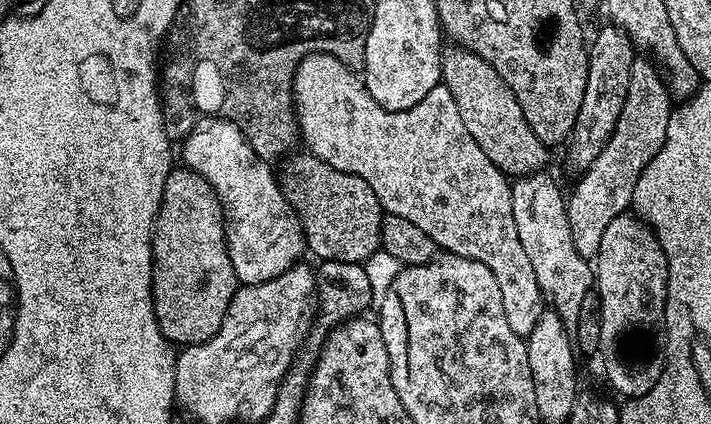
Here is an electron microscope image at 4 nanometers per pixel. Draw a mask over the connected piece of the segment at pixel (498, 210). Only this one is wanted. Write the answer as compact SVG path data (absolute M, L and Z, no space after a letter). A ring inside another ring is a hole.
M319 52L310 54L298 66L292 83L292 98L296 106L296 127L302 137L302 144L305 144L303 147L312 155L329 163L335 170L362 178L377 194L378 202L381 203L387 215L414 222L414 226L419 226L424 233L430 234L430 238L434 238L437 249L453 256L482 262L482 266L486 266L494 274L494 278L498 281L498 290L502 290L502 302L506 306L506 322L510 322L510 330L514 330L514 334L519 336L528 337L534 330L534 326L538 326L538 318L546 311L546 304L542 299L538 278L534 274L534 266L530 266L530 258L526 258L526 250L522 250L522 242L518 242L518 229L514 226L512 186L509 177L500 172L498 166L494 166L494 162L486 158L486 154L482 154L482 146L478 146L478 142L470 138L466 125L462 123L462 114L458 114L458 102L454 102L454 94L450 94L447 86L443 82L437 84L434 90L430 90L430 94L426 94L426 98L422 98L422 102L418 102L418 106L410 110L387 112L382 106L378 106L378 102L374 102L374 98L370 98L370 90L366 90L363 79L353 69L347 68L337 56L332 56L329 52Z

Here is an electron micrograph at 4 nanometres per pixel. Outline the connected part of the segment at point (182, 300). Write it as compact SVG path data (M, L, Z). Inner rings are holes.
M173 167L164 183L162 202L152 227L152 305L158 326L169 344L187 346L214 338L214 334L218 334L218 326L222 326L222 318L226 318L226 310L237 287L238 281L228 253L224 210L216 191L191 168Z

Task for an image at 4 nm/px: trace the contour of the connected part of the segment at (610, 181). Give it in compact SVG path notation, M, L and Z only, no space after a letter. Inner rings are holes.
M634 59L633 68L630 70L630 88L627 91L626 100L622 102L622 114L618 115L617 128L610 135L598 158L592 165L582 172L580 181L576 184L572 196L567 197L566 207L570 218L570 234L574 234L574 247L582 258L591 261L598 254L598 246L602 246L602 234L614 218L625 215L632 207L632 195L634 186L638 186L638 178L645 166L662 150L666 142L666 130L670 126L670 118L674 111L674 97L668 90L668 85L662 75L661 69L651 59Z

